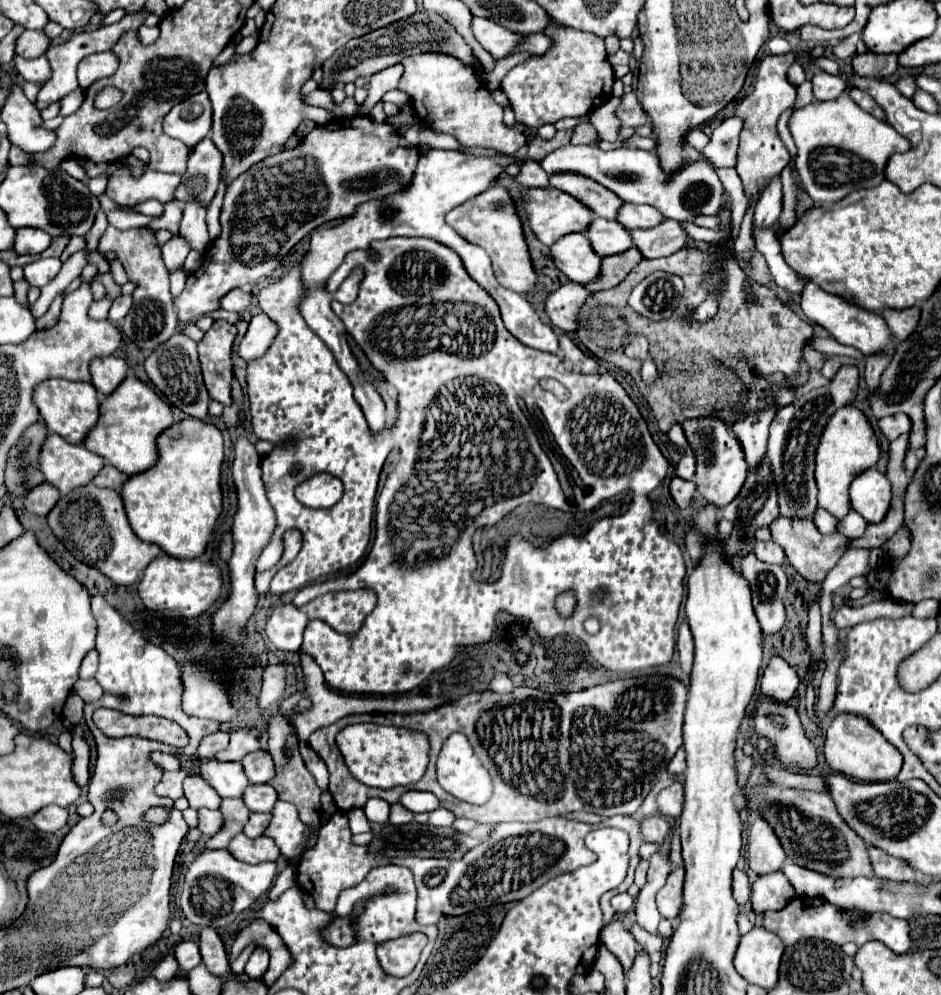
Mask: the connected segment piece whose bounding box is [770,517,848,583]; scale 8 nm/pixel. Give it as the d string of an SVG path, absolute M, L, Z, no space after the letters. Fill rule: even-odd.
M778 517L776 521L772 521L770 533L772 533L772 539L784 549L792 567L804 579L816 581L816 583L822 583L826 573L836 565L840 555L846 551L846 543L848 543L848 539L840 533L822 535L814 525L814 521L800 521L800 519L786 519L786 517Z

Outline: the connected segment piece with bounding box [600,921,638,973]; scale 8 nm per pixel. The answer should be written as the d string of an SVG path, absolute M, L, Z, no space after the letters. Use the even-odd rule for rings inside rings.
M610 921L602 931L600 941L606 945L608 951L612 951L612 955L620 961L626 973L632 967L632 961L636 959L636 953L638 953L638 945L630 935L630 931L626 929L626 925L622 921Z

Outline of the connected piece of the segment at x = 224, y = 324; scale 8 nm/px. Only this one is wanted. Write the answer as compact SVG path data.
M214 321L210 331L198 343L200 365L204 375L204 385L212 399L222 405L230 403L230 379L232 379L232 343L236 337L236 327L228 321Z

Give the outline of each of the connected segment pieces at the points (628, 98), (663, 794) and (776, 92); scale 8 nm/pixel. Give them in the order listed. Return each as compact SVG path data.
M628 93L622 97L620 105L616 107L616 117L620 119L622 127L638 127L638 125L644 125L648 121L648 117L642 111L634 93Z
M676 781L670 787L666 787L664 791L660 791L658 797L656 797L656 803L658 803L660 815L670 817L670 819L678 819L678 815L682 811L682 805L684 805L684 787L682 787L682 783Z
M794 53L764 57L758 69L754 91L736 107L736 115L744 119L744 129L740 133L736 171L744 183L748 205L754 205L760 199L764 185L772 181L772 177L780 175L784 165L790 161L790 155L776 133L776 121L782 111L794 105L794 99L796 99L796 87L786 79L786 71L792 65L792 61L794 61Z

